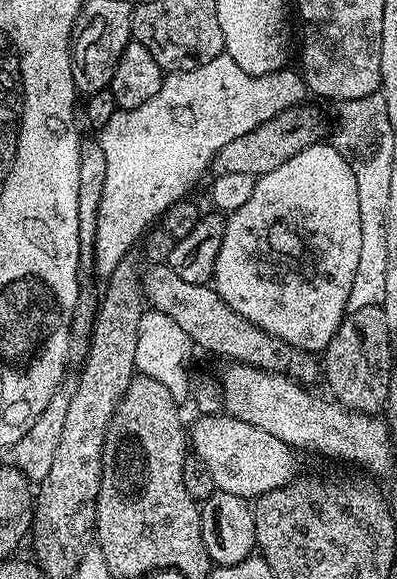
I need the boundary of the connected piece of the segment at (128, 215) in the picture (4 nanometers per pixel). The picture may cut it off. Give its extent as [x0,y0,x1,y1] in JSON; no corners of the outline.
[95,53,309,279]

